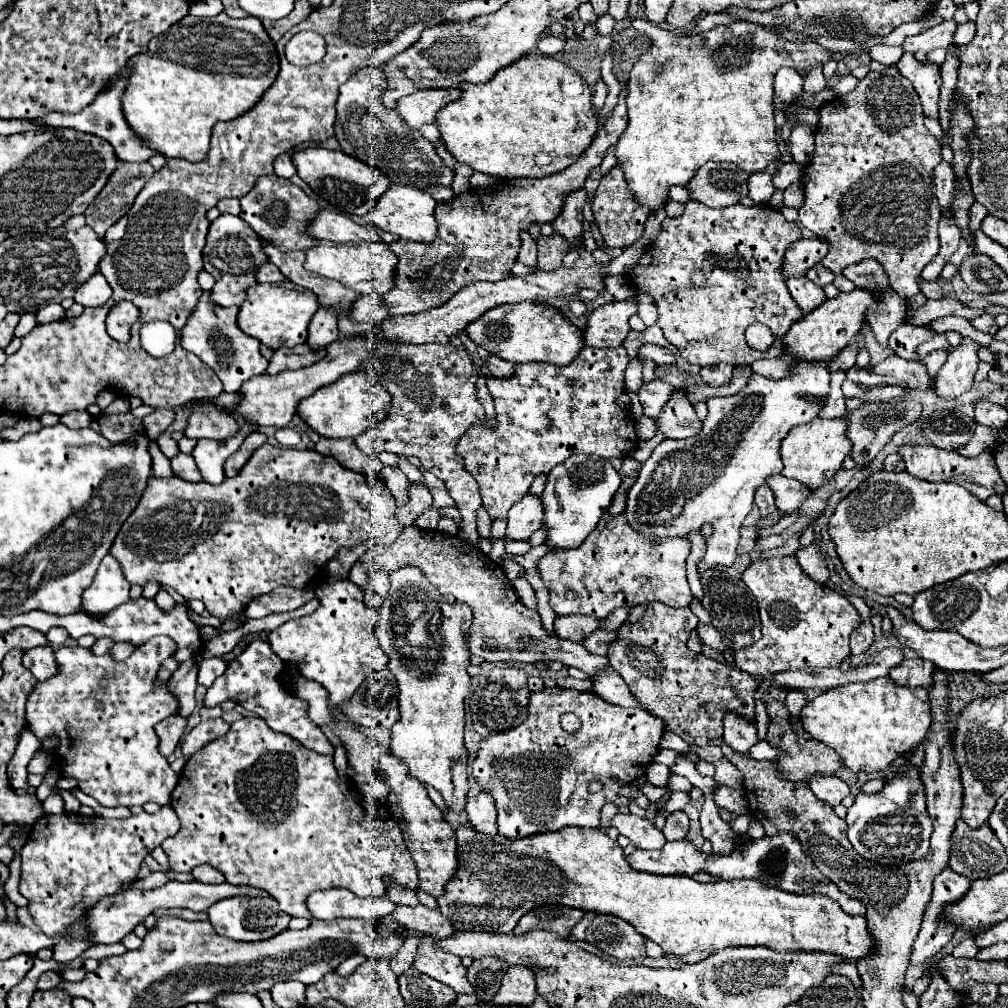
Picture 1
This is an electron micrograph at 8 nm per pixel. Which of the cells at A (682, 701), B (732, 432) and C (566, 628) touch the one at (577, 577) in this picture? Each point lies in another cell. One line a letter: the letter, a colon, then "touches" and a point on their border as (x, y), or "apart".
A: touches (662, 603)
B: touches (647, 534)
C: touches (579, 613)

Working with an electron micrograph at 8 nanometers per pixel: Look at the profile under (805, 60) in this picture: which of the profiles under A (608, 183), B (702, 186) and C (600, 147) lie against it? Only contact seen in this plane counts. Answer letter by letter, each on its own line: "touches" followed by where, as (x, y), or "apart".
A: touches (632, 191)
B: touches (718, 161)
C: touches (627, 116)

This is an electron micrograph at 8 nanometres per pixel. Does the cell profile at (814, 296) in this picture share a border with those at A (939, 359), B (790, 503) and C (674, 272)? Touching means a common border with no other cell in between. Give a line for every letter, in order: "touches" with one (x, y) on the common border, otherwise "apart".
A: apart
B: apart
C: touches (792, 297)

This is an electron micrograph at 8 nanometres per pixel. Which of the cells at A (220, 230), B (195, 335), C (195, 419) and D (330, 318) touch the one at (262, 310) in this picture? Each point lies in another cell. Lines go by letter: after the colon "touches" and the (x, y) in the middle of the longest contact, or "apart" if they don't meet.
A: touches (246, 292)
B: touches (244, 331)
C: apart
D: touches (309, 323)

